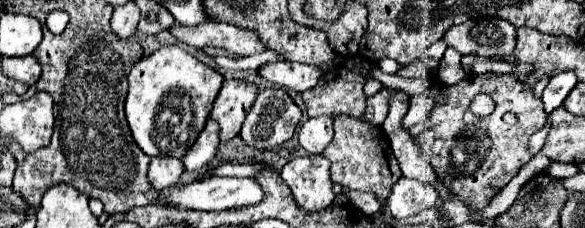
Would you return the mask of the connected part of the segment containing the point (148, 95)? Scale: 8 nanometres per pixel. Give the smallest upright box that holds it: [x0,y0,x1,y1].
[125,45,223,157]

